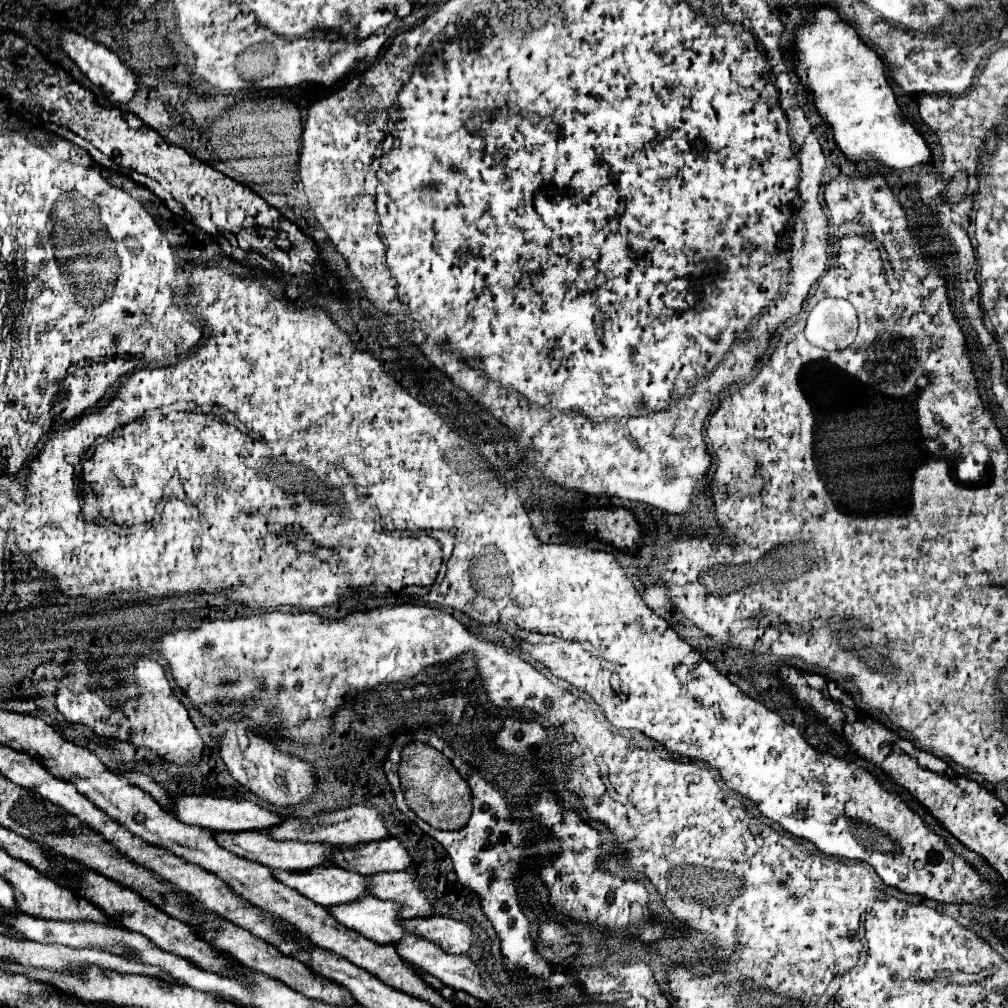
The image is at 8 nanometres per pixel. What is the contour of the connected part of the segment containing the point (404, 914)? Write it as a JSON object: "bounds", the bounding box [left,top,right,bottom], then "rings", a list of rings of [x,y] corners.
{"bounds":[371,872,433,918],"rings":[[[381,872],[371,878],[371,894],[379,900],[393,900],[401,904],[401,918],[427,918],[433,916],[431,904],[425,900],[421,882],[411,872]]]}

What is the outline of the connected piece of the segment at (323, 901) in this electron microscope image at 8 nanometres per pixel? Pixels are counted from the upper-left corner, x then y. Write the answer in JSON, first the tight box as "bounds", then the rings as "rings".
{"bounds":[273,868,369,906],"rings":[[[309,868],[307,872],[287,872],[273,870],[273,876],[295,888],[305,898],[313,900],[319,906],[333,906],[341,902],[353,902],[365,896],[365,886],[369,882],[367,876],[359,876],[351,870],[343,868]]]}

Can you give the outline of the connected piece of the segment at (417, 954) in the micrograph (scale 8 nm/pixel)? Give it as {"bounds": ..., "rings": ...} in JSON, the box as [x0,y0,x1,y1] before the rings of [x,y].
{"bounds":[395,934,493,1006],"rings":[[[403,934],[403,940],[399,940],[399,944],[395,944],[399,956],[411,964],[413,968],[423,968],[423,972],[431,972],[431,976],[435,976],[437,980],[443,980],[445,986],[449,988],[455,988],[455,990],[463,990],[471,996],[475,996],[477,1000],[483,1000],[487,1004],[493,1006],[493,1000],[489,996],[489,992],[483,988],[483,982],[479,978],[479,972],[477,972],[477,966],[467,958],[467,956],[453,956],[453,954],[447,954],[443,952],[437,944],[421,938],[421,936],[413,936],[413,934]]]}

